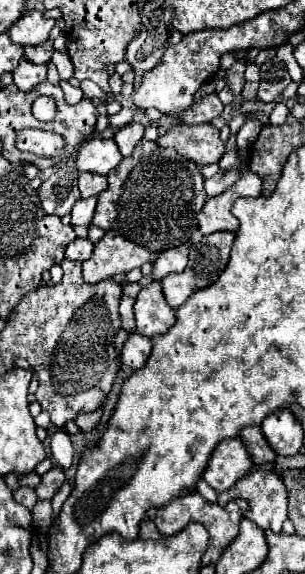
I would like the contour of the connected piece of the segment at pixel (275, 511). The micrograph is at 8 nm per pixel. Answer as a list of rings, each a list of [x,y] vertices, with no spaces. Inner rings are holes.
[[[252,470],[248,476],[240,478],[230,490],[218,496],[218,504],[226,506],[228,500],[244,498],[250,504],[246,518],[258,524],[262,530],[282,532],[282,522],[286,520],[288,490],[282,478],[272,470]]]

